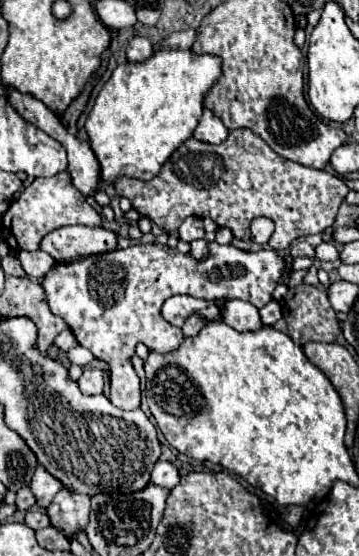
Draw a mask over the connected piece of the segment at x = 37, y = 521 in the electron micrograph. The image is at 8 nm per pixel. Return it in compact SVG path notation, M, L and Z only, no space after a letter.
M27 511L25 525L29 525L33 531L45 529L49 525L49 517L45 513L41 513L41 511Z

